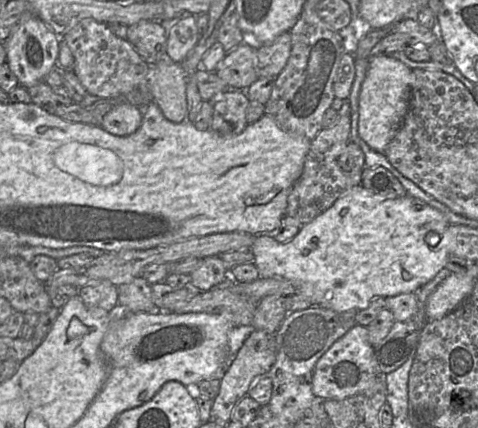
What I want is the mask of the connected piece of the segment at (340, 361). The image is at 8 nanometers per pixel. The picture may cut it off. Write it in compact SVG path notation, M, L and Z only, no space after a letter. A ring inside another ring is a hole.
M355 324L317 360L312 374L312 392L324 399L344 399L371 386L373 379L381 373L374 355L374 346L368 340L367 328Z

